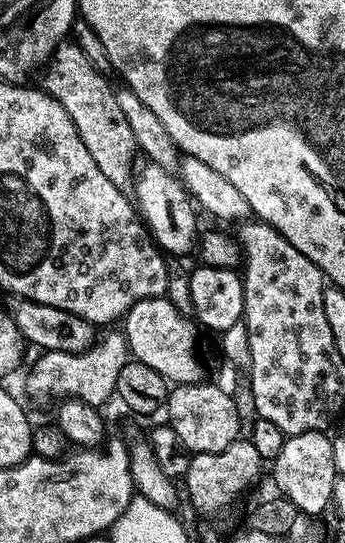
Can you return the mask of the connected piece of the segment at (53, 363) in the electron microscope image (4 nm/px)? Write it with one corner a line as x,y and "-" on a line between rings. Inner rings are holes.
106,330
106,332
97,337
90,347
83,352
42,352
39,360
30,368
30,377
27,378
26,384
38,396
46,396
49,392
60,394
62,398
73,398
83,400
86,404
95,406
103,406
115,395
117,390
117,379
120,370
124,369
127,361
131,359
129,342
126,340
126,334
122,330
110,332
114,330

